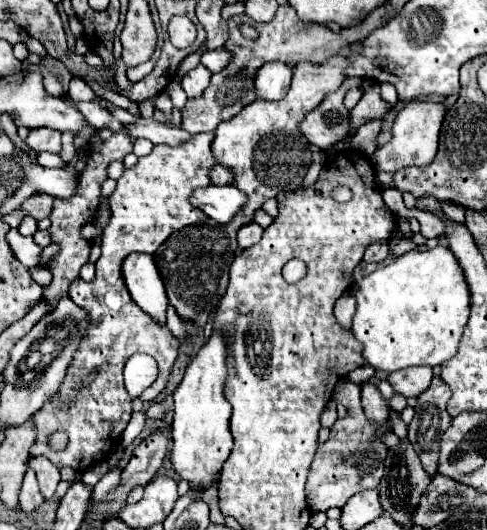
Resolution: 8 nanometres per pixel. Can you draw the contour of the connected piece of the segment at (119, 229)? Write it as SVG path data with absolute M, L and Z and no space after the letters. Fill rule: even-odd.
M205 132L193 134L181 146L157 144L151 154L139 158L137 164L127 168L117 180L117 188L111 194L111 220L103 230L103 252L95 262L95 278L91 282L75 280L69 290L71 300L87 310L89 326L58 392L33 416L37 440L29 450L31 458L47 456L57 468L71 466L81 472L103 462L121 442L121 434L133 412L133 400L123 384L123 366L127 358L135 352L151 354L159 364L159 374L171 374L179 342L171 336L167 326L151 322L133 302L123 280L121 264L131 252L153 254L173 232L207 220L201 210L191 206L189 196L195 188L211 184L209 172L215 166L211 154L213 138L213 132ZM53 430L65 430L69 434L67 450L47 450L47 436Z

